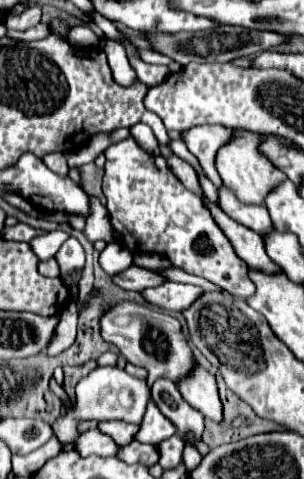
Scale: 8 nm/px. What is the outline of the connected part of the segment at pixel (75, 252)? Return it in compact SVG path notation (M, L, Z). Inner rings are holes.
M69 237L69 239L61 245L61 249L57 251L55 259L57 259L59 267L61 267L61 279L63 279L65 285L71 289L71 295L75 295L75 293L77 293L77 287L73 287L73 285L69 283L67 273L69 273L71 269L81 269L81 267L83 267L83 263L85 263L85 249L81 247L81 243L79 243L75 237Z

